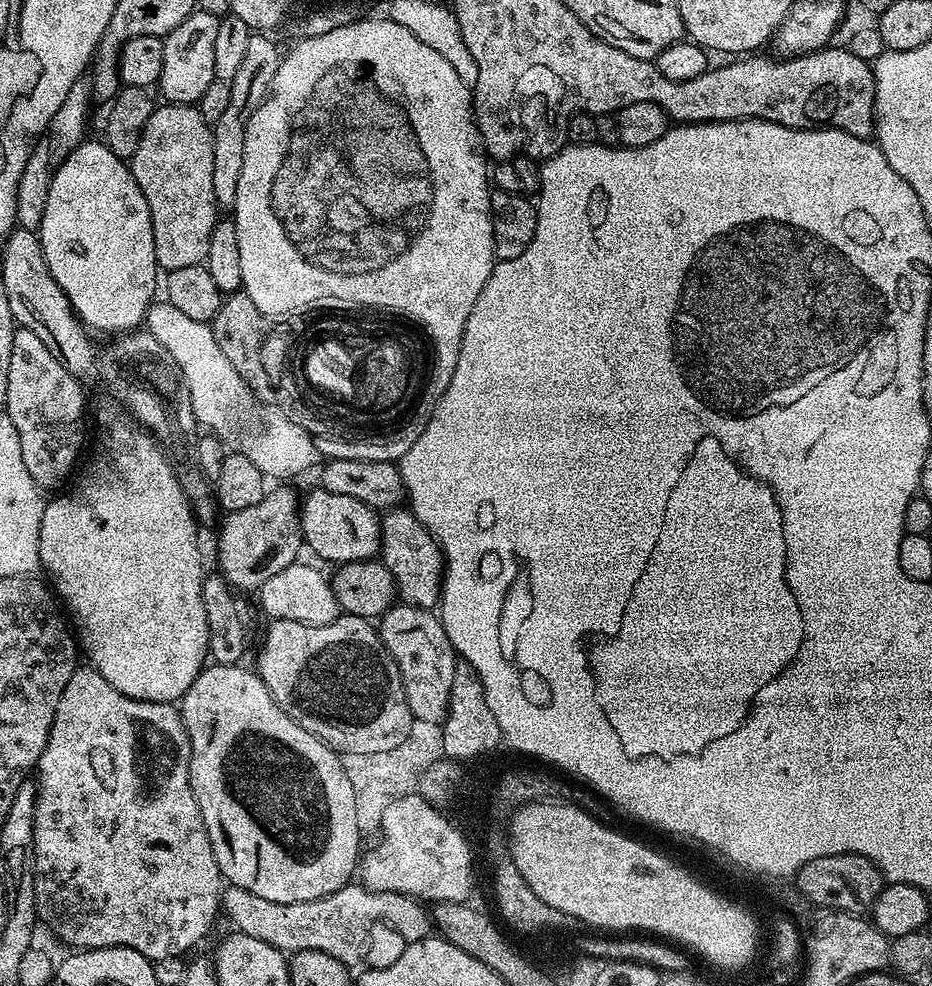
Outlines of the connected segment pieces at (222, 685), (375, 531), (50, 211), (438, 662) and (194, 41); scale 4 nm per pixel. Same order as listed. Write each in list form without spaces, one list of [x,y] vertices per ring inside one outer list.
[[[213,664],[200,669],[194,678],[190,690],[179,701],[180,716],[190,738],[192,757],[190,758],[190,786],[194,798],[198,802],[198,810],[202,814],[202,822],[206,826],[206,834],[210,838],[210,846],[214,850],[214,858],[220,867],[221,877],[228,884],[238,886],[242,890],[250,890],[250,894],[258,894],[258,898],[266,898],[270,902],[293,904],[294,902],[310,902],[322,898],[326,894],[334,894],[339,888],[353,879],[362,856],[358,818],[355,817],[354,790],[340,756],[333,748],[323,744],[314,734],[310,734],[294,718],[290,718],[274,702],[270,690],[262,682],[262,678],[251,667],[244,668],[240,664]]]
[[[313,487],[308,497],[303,497],[300,506],[300,534],[303,543],[316,556],[329,560],[332,566],[373,559],[380,551],[380,522],[377,509],[366,506],[366,502],[358,502],[358,498],[350,498],[347,494],[330,494],[322,487]]]
[[[85,139],[55,171],[48,184],[48,193],[44,196],[44,208],[40,212],[38,229],[46,266],[54,282],[62,286],[66,298],[70,298],[70,306],[85,329],[93,333],[131,333],[145,323],[148,308],[158,296],[158,269],[150,206],[146,206],[146,198],[131,167],[99,139]]]
[[[400,602],[379,617],[378,631],[390,658],[394,658],[398,666],[413,720],[443,725],[450,702],[450,682],[454,682],[454,666],[458,657],[450,638],[446,638],[439,615],[435,611]]]
[[[195,10],[168,36],[163,38],[162,74],[158,91],[170,104],[199,105],[202,94],[206,94],[216,80],[214,74],[214,41],[218,35],[220,17]]]

